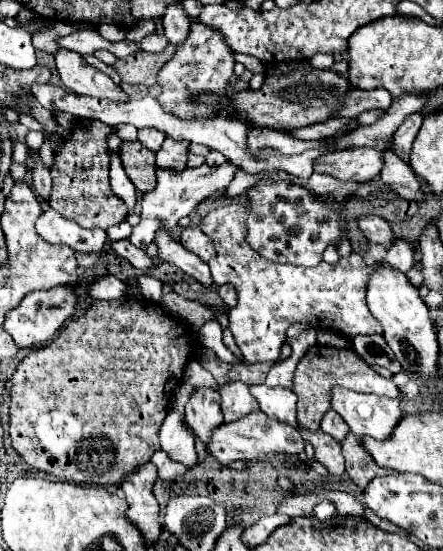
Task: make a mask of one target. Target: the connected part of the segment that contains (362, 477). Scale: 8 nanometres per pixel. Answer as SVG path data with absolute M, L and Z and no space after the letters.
M347 435L343 441L343 457L345 457L345 467L355 485L365 493L369 481L377 475L389 475L391 471L379 467L363 447L359 447L359 439L355 435Z

